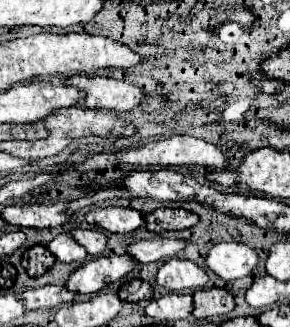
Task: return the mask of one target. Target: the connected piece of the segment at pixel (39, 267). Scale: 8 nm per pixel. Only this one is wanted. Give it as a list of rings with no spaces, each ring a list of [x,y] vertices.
[[[32,246],[22,256],[22,266],[30,276],[42,276],[54,262],[56,258],[50,254],[50,250],[46,250],[46,246]]]

